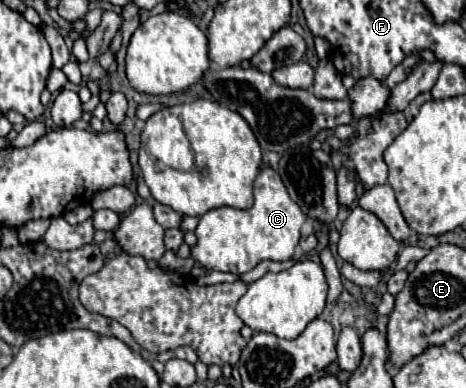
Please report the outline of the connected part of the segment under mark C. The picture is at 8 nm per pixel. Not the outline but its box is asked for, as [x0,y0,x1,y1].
[190,168,306,274]

